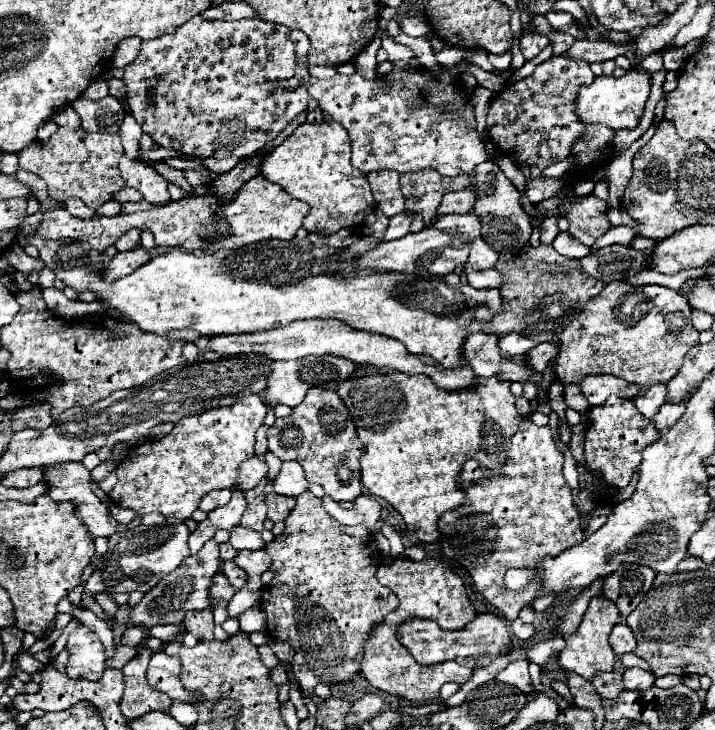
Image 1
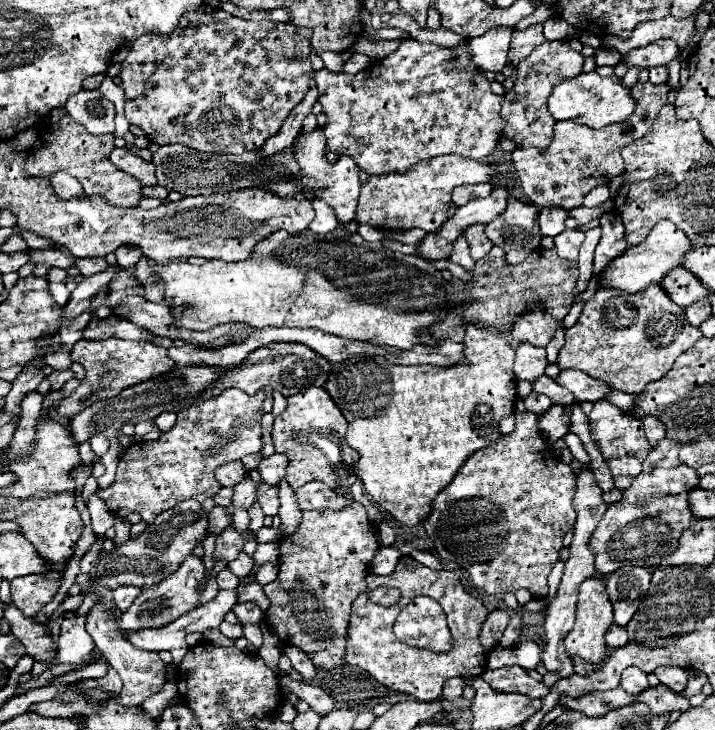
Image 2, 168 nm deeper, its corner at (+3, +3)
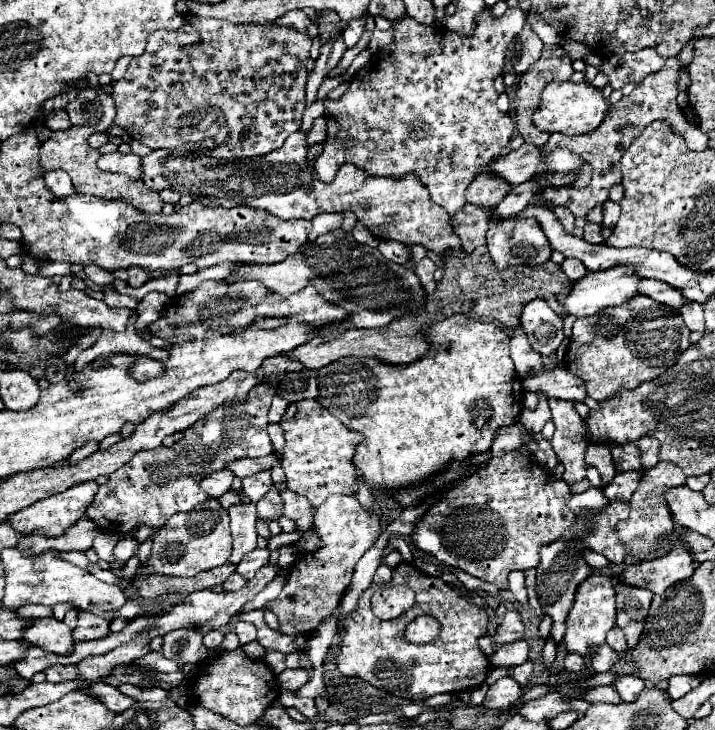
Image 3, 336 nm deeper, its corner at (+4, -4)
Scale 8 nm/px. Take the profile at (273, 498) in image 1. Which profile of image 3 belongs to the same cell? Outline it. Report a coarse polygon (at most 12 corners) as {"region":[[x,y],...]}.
{"region":[[275,487],[259,503],[257,517],[277,521],[281,495]]}

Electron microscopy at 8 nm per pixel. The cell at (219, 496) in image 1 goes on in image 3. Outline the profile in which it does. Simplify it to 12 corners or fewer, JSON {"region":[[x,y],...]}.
{"region":[[231,505],[229,561],[257,549],[255,505]]}

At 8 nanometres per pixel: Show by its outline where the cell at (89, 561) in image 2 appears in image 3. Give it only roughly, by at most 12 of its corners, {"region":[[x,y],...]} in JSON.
{"region":[[59,553],[69,563],[87,569],[91,561],[85,553]]}

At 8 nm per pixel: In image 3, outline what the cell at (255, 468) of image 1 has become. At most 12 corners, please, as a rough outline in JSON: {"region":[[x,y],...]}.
{"region":[[215,471],[201,479],[201,489],[217,499],[229,491],[233,473]]}

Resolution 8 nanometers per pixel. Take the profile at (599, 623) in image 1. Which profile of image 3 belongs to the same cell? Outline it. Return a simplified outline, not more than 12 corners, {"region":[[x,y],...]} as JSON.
{"region":[[589,575],[575,593],[563,643],[587,657],[615,625],[611,579]]}

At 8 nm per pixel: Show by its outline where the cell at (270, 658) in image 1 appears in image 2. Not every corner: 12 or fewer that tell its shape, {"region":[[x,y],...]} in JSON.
{"region":[[242,624],[244,638],[254,648],[262,646],[258,624]]}

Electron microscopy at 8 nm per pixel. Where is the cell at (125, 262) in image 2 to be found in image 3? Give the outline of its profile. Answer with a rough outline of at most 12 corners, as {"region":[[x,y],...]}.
{"region":[[139,267],[127,269],[131,287],[143,285],[151,275]]}

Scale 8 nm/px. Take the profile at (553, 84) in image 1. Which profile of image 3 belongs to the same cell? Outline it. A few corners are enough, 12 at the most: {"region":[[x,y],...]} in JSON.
{"region":[[545,45],[521,75],[513,119],[525,143],[541,147],[533,113],[551,81],[569,81],[571,57],[561,45]]}

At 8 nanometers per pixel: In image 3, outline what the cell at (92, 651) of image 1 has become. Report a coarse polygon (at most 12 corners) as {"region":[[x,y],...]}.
{"region":[[55,617],[37,619],[25,641],[71,655],[73,631]]}

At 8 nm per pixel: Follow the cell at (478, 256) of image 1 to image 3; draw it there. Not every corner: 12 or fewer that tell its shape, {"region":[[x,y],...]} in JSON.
{"region":[[465,205],[457,215],[455,233],[463,253],[485,245],[489,215]]}

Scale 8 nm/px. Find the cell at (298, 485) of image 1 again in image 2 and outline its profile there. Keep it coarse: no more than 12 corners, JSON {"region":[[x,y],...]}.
{"region":[[272,454],[258,464],[266,484],[280,482],[288,468],[286,454]]}

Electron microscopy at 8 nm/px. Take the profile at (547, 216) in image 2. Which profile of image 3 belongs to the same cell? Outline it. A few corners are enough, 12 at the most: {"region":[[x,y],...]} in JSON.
{"region":[[553,207],[557,221],[573,233],[575,217],[565,207]]}

